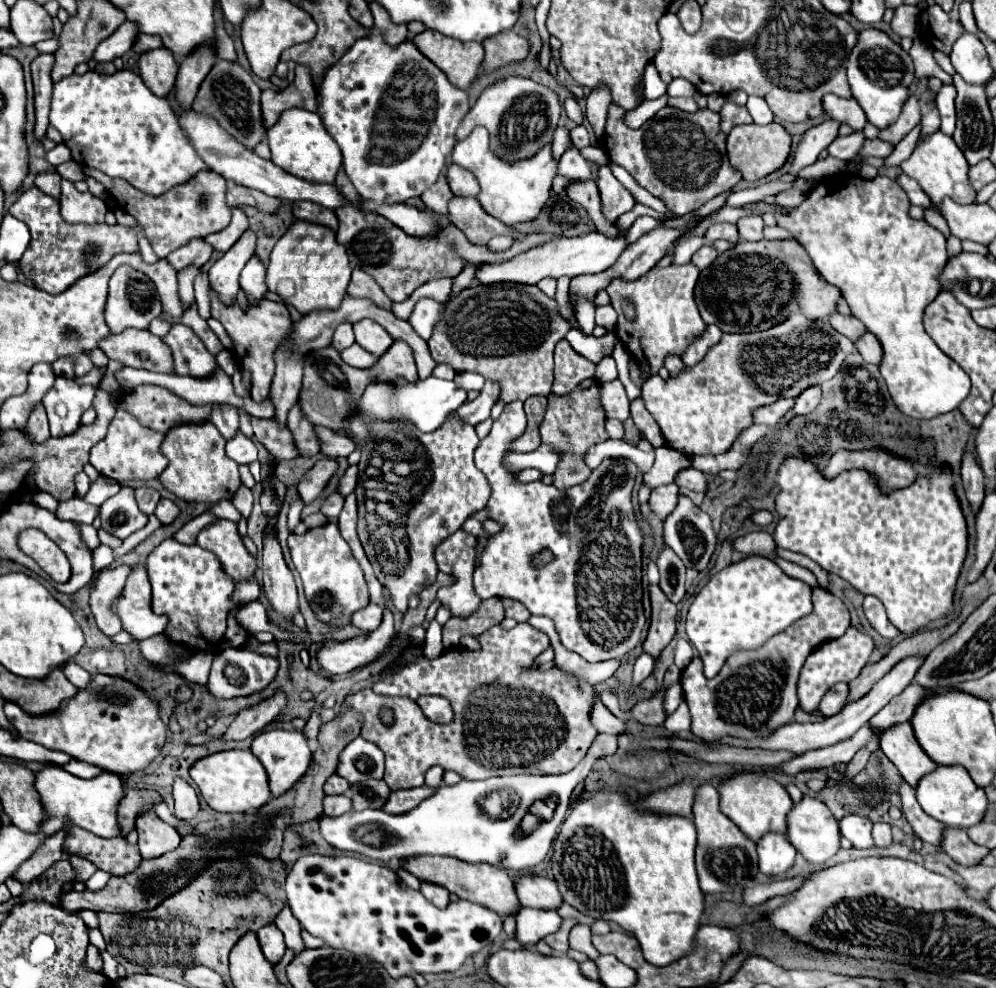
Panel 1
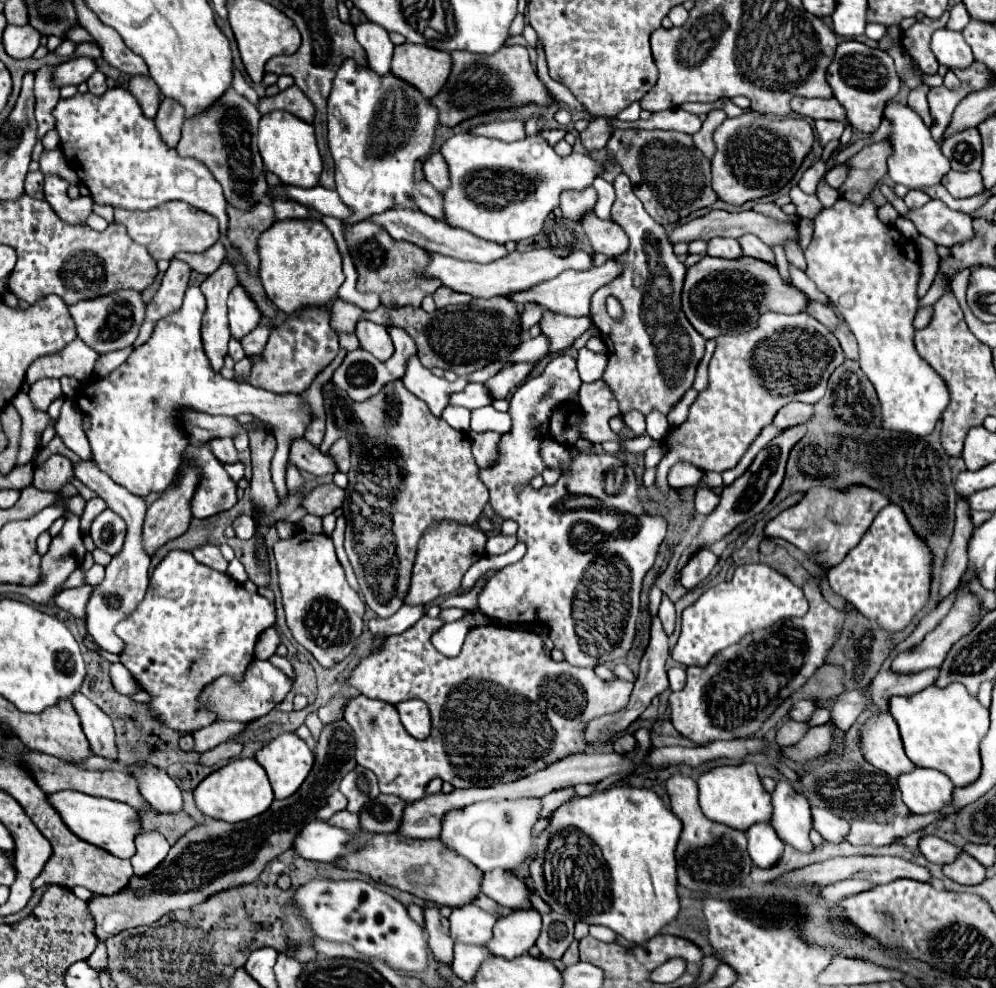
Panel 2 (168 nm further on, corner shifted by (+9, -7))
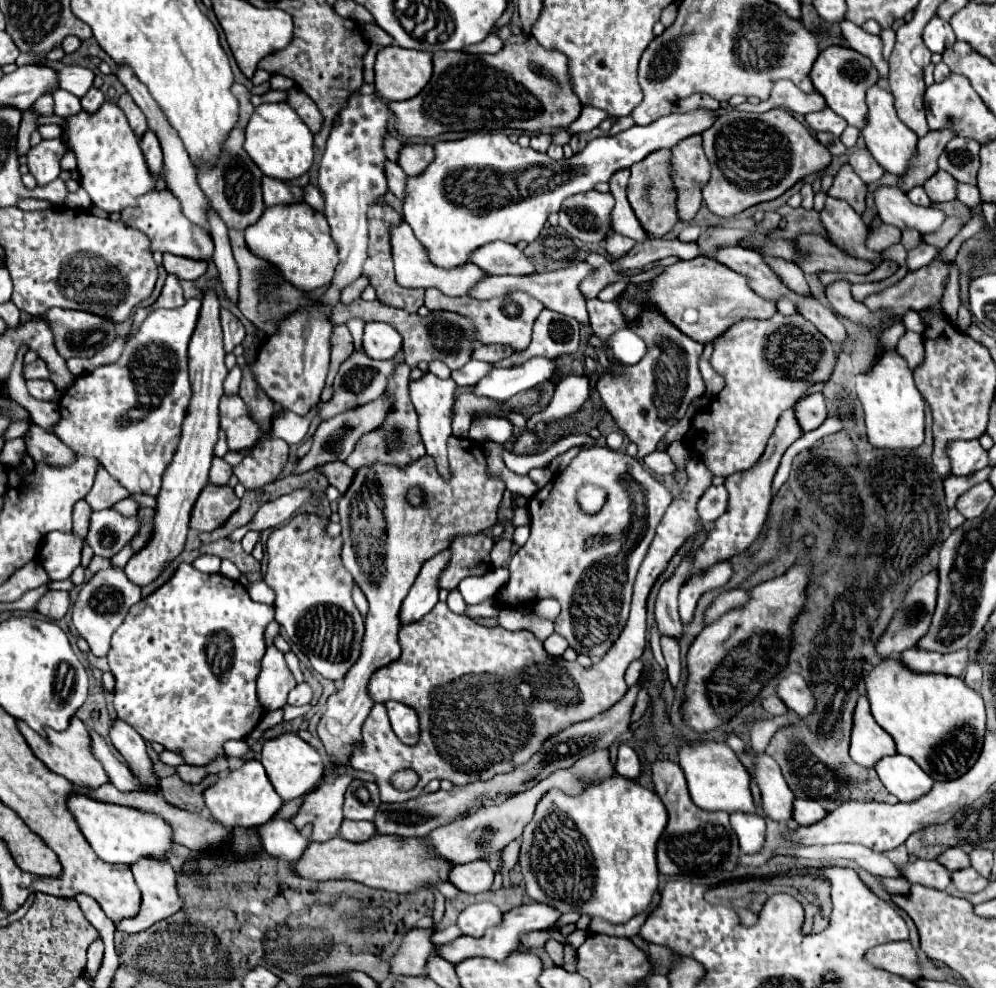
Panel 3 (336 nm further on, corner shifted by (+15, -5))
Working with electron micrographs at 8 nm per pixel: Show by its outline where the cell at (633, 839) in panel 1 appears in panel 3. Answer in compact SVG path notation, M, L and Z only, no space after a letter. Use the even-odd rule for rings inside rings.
M621 776L587 782L579 796L565 796L561 790L549 790L541 802L537 802L535 816L523 830L519 864L525 892L531 900L545 902L561 912L581 912L591 918L599 916L613 924L625 924L635 914L649 908L651 896L657 890L659 870L655 862L655 846L665 824L667 810L657 794Z

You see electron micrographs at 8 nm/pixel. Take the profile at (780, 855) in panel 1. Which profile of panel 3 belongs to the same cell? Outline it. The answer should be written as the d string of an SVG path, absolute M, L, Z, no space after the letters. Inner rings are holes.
M733 812L731 814L733 832L739 838L739 846L745 854L755 854L763 848L765 842L765 818L757 814Z

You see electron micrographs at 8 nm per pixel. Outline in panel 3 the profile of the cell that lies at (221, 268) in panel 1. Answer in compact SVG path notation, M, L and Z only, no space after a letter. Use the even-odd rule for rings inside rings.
M207 292L203 296L197 328L189 342L189 378L191 378L193 396L181 428L179 448L163 474L163 486L157 496L157 510L155 510L155 534L151 542L139 554L135 554L125 566L125 576L129 576L129 580L141 588L157 580L159 574L181 554L189 530L189 514L193 510L197 496L207 486L213 448L217 444L217 432L219 432L217 406L223 396L223 380L227 376L223 358L225 358L225 350L223 350L223 334L219 324L219 300L213 292Z

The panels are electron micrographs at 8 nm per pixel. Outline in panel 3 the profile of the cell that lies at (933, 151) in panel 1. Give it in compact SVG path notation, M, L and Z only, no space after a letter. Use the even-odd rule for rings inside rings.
M875 84L867 90L867 106L869 106L869 116L867 116L865 128L861 130L867 150L885 168L885 172L895 174L895 176L903 176L907 172L909 160L915 156L915 148L917 148L917 140L919 140L917 134L913 130L909 130L897 118L897 112L893 108L893 96L891 96L891 92L883 90L881 86Z

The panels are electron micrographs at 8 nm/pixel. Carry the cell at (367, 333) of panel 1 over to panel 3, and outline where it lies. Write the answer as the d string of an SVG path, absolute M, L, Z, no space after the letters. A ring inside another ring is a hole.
M369 322L363 334L363 352L373 360L387 360L397 356L403 348L401 334L389 324Z

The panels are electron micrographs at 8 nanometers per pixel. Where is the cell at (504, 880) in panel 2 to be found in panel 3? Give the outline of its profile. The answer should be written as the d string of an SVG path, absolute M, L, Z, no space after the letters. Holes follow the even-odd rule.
M475 860L469 864L459 864L449 870L449 882L467 894L479 894L491 888L493 870L485 860Z

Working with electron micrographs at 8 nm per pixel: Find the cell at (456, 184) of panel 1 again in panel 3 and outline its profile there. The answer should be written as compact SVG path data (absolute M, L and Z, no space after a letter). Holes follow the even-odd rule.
M407 144L401 148L397 164L405 170L405 174L417 176L431 164L433 158L435 158L433 146L429 146L429 144Z

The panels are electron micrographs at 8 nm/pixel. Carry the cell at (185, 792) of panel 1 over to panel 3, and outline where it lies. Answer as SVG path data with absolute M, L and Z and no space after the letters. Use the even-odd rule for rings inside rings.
M115 718L109 728L109 740L119 750L119 754L127 760L131 772L141 778L143 784L151 784L157 788L157 780L153 774L153 764L147 756L147 744L145 740L129 726L125 720Z

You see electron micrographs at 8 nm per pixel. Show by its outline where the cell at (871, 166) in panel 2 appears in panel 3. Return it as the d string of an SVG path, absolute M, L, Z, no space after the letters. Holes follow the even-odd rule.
M845 164L837 174L837 178L833 180L833 186L829 188L829 196L845 200L857 214L863 214L867 184L851 170L851 166Z

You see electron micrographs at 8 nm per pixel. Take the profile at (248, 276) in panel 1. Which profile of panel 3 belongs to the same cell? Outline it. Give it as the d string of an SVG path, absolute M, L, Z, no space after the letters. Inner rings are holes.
M221 310L221 326L223 326L225 352L231 352L237 344L245 340L245 328L229 310Z

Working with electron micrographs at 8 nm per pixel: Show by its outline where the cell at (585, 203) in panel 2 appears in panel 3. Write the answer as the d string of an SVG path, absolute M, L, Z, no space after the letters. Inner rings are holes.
M589 190L585 194L577 194L567 198L561 204L559 210L559 226L563 230L569 232L569 236L579 238L581 242L589 242L589 244L603 244L605 238L611 232L609 226L609 212L613 210L613 196L611 194L601 194L597 190Z

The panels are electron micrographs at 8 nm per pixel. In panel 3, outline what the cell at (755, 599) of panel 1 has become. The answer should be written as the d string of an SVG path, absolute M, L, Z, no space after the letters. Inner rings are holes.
M739 588L739 590L729 590L729 592L719 594L717 600L715 600L715 604L707 610L707 618L705 618L707 624L711 624L713 620L717 620L717 618L719 618L721 614L725 614L727 610L745 604L747 600L749 600L749 590L743 590L743 588Z

